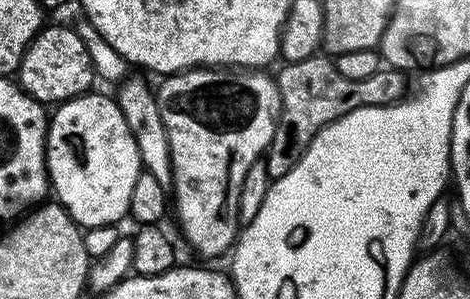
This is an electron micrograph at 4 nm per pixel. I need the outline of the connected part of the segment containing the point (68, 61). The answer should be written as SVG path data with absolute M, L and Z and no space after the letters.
M44 26L24 53L17 72L21 88L44 105L58 105L84 96L94 85L95 72L84 41L72 26Z

